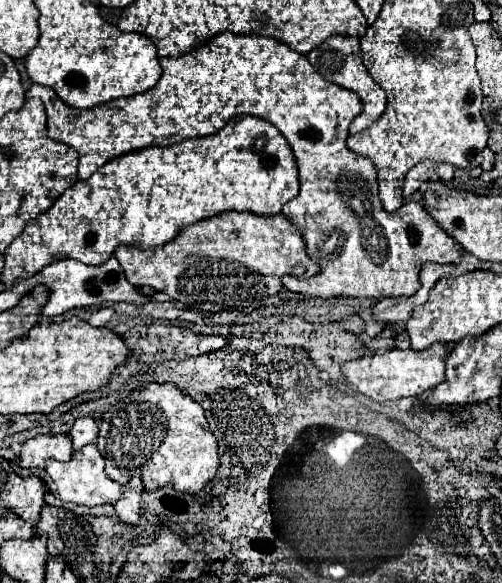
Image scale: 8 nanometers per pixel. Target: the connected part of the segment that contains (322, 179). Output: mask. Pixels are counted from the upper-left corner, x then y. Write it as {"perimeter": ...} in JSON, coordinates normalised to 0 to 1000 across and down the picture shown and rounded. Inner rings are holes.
{"perimeter":[[[462,55],[430,58],[418,72],[378,86],[359,99],[319,99],[327,117],[319,141],[295,158],[219,172],[175,189],[147,189],[127,178],[104,151],[64,144],[52,165],[76,165],[88,175],[96,196],[96,233],[112,244],[147,250],[159,264],[155,302],[163,309],[179,305],[199,285],[215,274],[267,261],[291,250],[339,250],[371,237],[414,233],[434,226],[454,202],[474,196],[502,196],[546,213],[566,237],[574,240],[598,292],[598,333],[570,346],[562,367],[594,388],[610,415],[614,439],[637,456],[637,467],[625,477],[598,480],[586,473],[566,473],[566,494],[594,501],[602,508],[701,508],[701,511],[797,511],[821,508],[833,491],[833,470],[845,449],[916,449],[916,422],[849,367],[845,353],[833,346],[813,346],[789,364],[769,364],[753,340],[749,288],[741,274],[693,257],[689,237],[701,206],[721,192],[721,172],[709,158],[689,154],[673,144],[645,137],[606,93],[586,89],[582,82],[542,69],[534,62],[470,62]]]}

